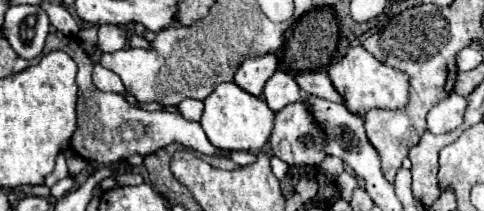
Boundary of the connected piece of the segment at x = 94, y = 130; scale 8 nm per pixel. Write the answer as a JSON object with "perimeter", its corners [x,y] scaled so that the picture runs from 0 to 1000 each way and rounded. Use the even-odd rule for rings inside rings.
{"perimeter":[[[99,161],[91,246],[107,246],[107,237],[132,237],[161,303],[161,370],[157,370],[157,389],[161,389],[161,493],[157,493],[161,607],[145,654],[145,701],[157,730],[165,730],[169,749],[178,749],[182,768],[231,777],[231,768],[244,768],[244,758],[277,739],[277,730],[306,739],[306,730],[322,720],[326,701],[339,701],[355,673],[380,682],[388,701],[401,701],[401,711],[434,730],[434,739],[459,730],[459,711],[438,701],[438,682],[430,682],[430,654],[421,645],[421,626],[413,626],[409,578],[388,578],[372,540],[355,540],[355,531],[302,531],[302,521],[269,502],[256,474],[256,455],[248,455],[248,445],[202,427],[186,370],[194,303],[169,246],[157,180],[140,180],[140,171],[120,180],[116,161]]]}

